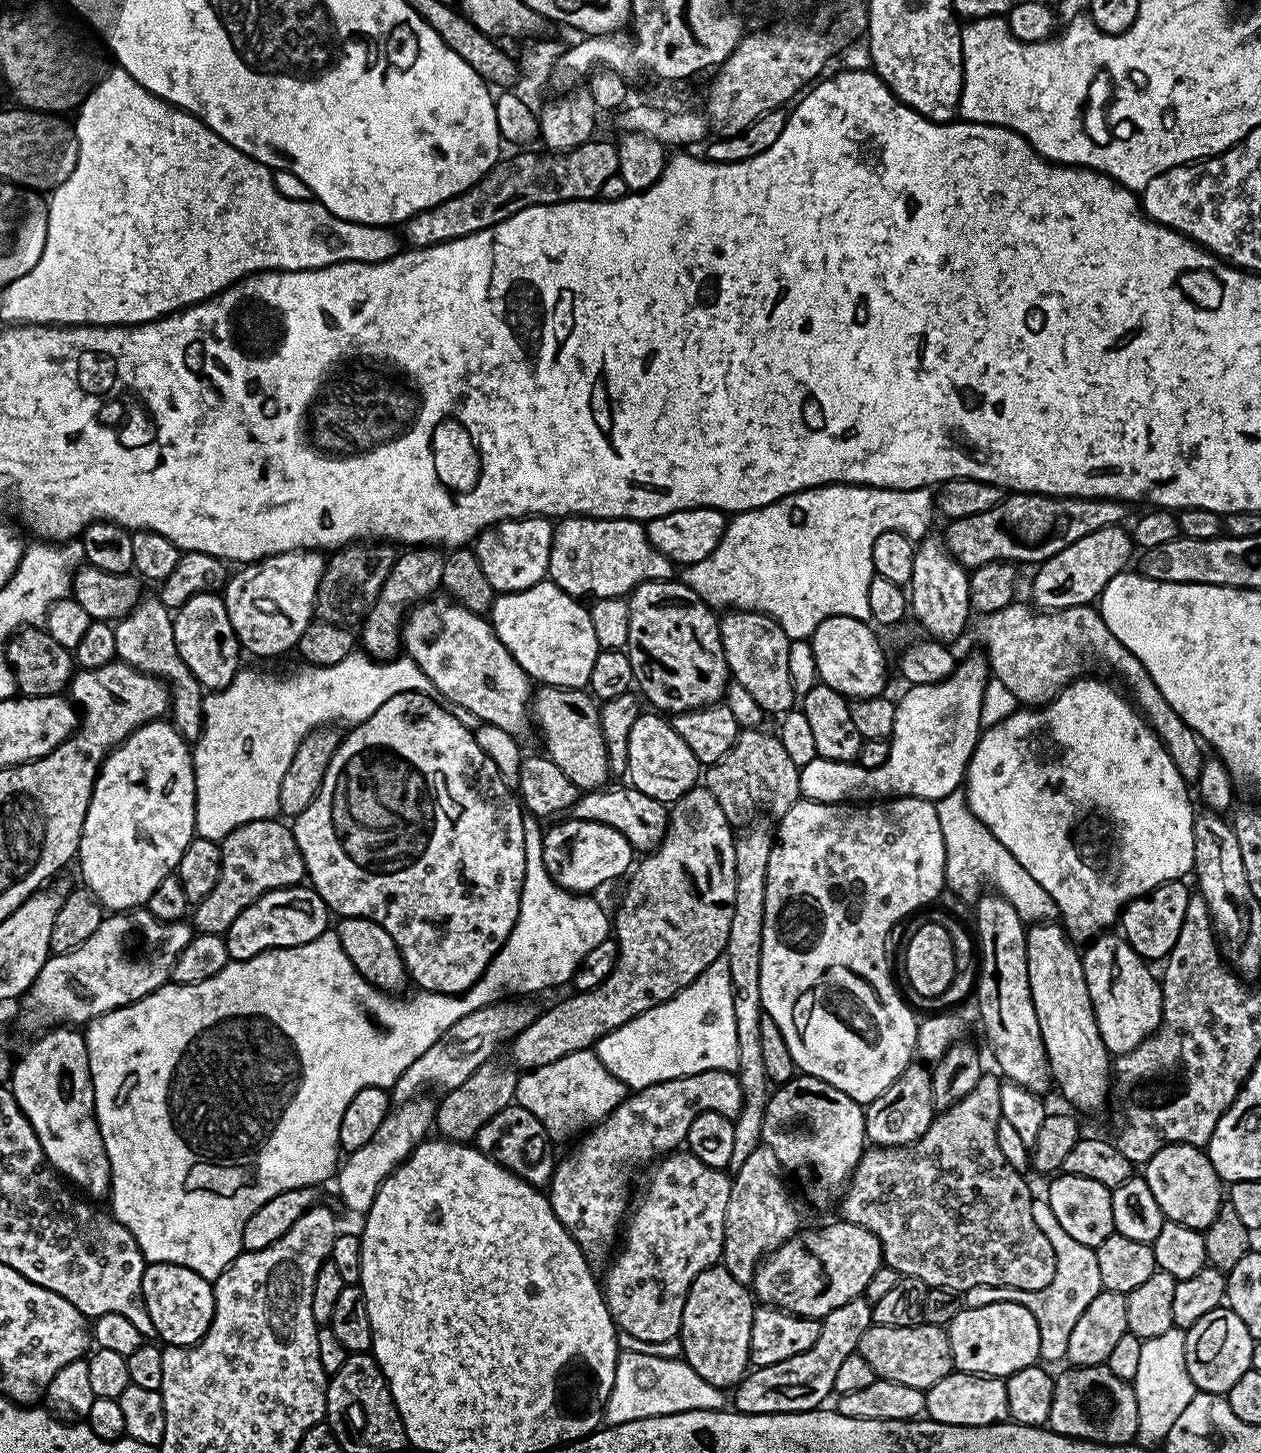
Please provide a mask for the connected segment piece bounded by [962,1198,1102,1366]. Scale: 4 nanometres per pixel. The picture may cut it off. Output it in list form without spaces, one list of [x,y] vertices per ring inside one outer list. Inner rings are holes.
[[[1036,1198],[1032,1201],[1034,1222],[1038,1222],[1038,1230],[1050,1238],[1050,1246],[1054,1246],[1054,1278],[1050,1278],[1050,1286],[1042,1290],[1027,1292],[1017,1288],[987,1288],[974,1286],[963,1293],[963,1307],[976,1308],[980,1304],[993,1304],[994,1302],[1014,1302],[1026,1306],[1030,1314],[1034,1314],[1034,1322],[1038,1322],[1038,1338],[1040,1339],[1040,1360],[1045,1365],[1052,1366],[1055,1360],[1063,1361],[1066,1357],[1066,1346],[1070,1344],[1070,1333],[1074,1330],[1078,1318],[1098,1298],[1102,1291],[1102,1278],[1098,1274],[1098,1258],[1096,1249],[1082,1246],[1075,1238],[1066,1234],[1066,1229],[1058,1223],[1054,1210],[1050,1210],[1047,1199]]]

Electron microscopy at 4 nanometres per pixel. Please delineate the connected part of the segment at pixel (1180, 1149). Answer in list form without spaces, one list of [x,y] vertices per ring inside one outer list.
[[[1164,1144],[1147,1164],[1143,1165],[1142,1175],[1150,1194],[1158,1201],[1165,1220],[1173,1220],[1182,1226],[1206,1229],[1225,1199],[1226,1192],[1222,1187],[1220,1175],[1214,1170],[1207,1151],[1195,1144]]]

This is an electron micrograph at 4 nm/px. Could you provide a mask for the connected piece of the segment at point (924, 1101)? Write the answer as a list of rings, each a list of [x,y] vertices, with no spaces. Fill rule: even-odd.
[[[913,1062],[906,1066],[906,1070],[902,1070],[902,1074],[898,1074],[894,1082],[890,1082],[890,1086],[886,1086],[884,1093],[866,1105],[864,1135],[873,1145],[881,1148],[905,1148],[930,1130],[932,1119],[937,1114],[932,1073],[923,1063]]]

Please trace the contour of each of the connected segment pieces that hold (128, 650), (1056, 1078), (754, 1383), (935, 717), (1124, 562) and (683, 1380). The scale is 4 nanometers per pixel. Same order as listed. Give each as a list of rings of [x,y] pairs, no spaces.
[[[158,598],[141,599],[129,616],[123,616],[114,624],[114,646],[116,655],[123,663],[134,666],[148,676],[156,676],[168,685],[170,693],[170,722],[180,731],[184,739],[194,742],[200,737],[204,726],[204,697],[199,682],[190,674],[186,662],[174,646],[173,613]]]
[[[1059,923],[1034,924],[1027,929],[1026,966],[1030,970],[1030,998],[1038,1014],[1038,1030],[1042,1030],[1042,1042],[1048,1059],[1055,1087],[1076,1108],[1084,1112],[1096,1112],[1110,1100],[1110,1054],[1098,1034],[1098,1022],[1094,1006],[1090,1002],[1090,990],[1086,986],[1084,961],[1077,945]]]
[[[864,1296],[838,1306],[838,1310],[830,1310],[830,1314],[820,1320],[818,1342],[814,1342],[806,1354],[794,1354],[794,1358],[786,1358],[786,1362],[774,1362],[774,1366],[752,1368],[745,1375],[734,1389],[735,1411],[751,1416],[817,1411],[823,1405],[820,1403],[833,1395],[834,1377],[838,1375],[842,1361],[858,1351],[862,1334],[866,1334],[872,1325],[872,1304]]]
[[[983,655],[968,656],[957,663],[956,668],[942,682],[937,684],[914,684],[905,687],[904,697],[899,697],[896,705],[896,717],[894,718],[894,730],[890,737],[890,754],[886,758],[886,762],[882,762],[882,766],[877,768],[864,768],[859,762],[834,762],[827,760],[821,756],[814,758],[814,762],[806,762],[806,766],[800,768],[800,794],[805,800],[813,800],[814,802],[822,802],[823,804],[846,804],[849,802],[880,802],[888,797],[897,796],[913,796],[914,798],[922,798],[923,800],[937,801],[946,798],[946,794],[957,791],[965,783],[968,774],[968,763],[976,749],[976,743],[980,741],[980,733],[982,725],[980,723],[980,715],[982,714],[982,694],[986,690],[990,679],[990,669],[987,659]]]
[[[1118,524],[1094,530],[1094,534],[1086,534],[1086,538],[1078,538],[1078,542],[1066,546],[1066,550],[1058,550],[1054,558],[1045,560],[1035,569],[1031,603],[1037,609],[1051,610],[1099,601],[1102,590],[1106,590],[1106,582],[1129,567],[1128,559],[1132,552],[1132,533],[1127,527]]]
[[[621,1351],[616,1357],[614,1386],[604,1407],[608,1424],[625,1424],[638,1418],[658,1418],[683,1412],[718,1412],[725,1407],[725,1389],[710,1386],[682,1358],[655,1357]]]

